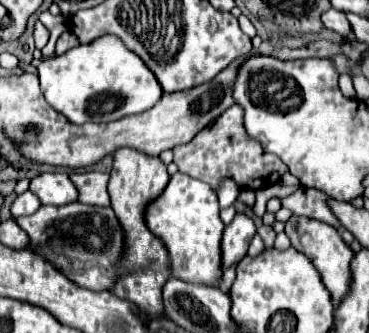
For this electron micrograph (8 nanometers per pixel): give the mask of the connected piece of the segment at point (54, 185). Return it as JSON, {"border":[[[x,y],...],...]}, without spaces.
{"border":[[[41,173],[39,177],[31,179],[29,187],[43,205],[65,205],[77,201],[75,185],[71,185],[71,179],[67,173]]]}

